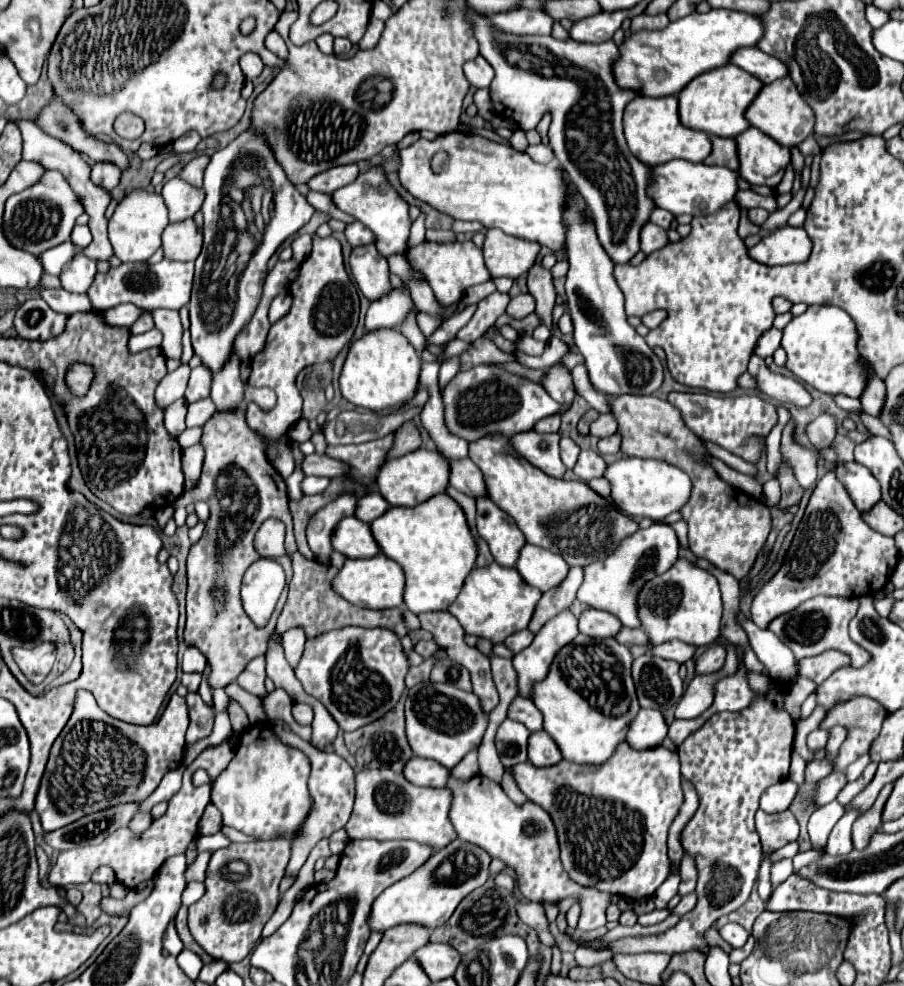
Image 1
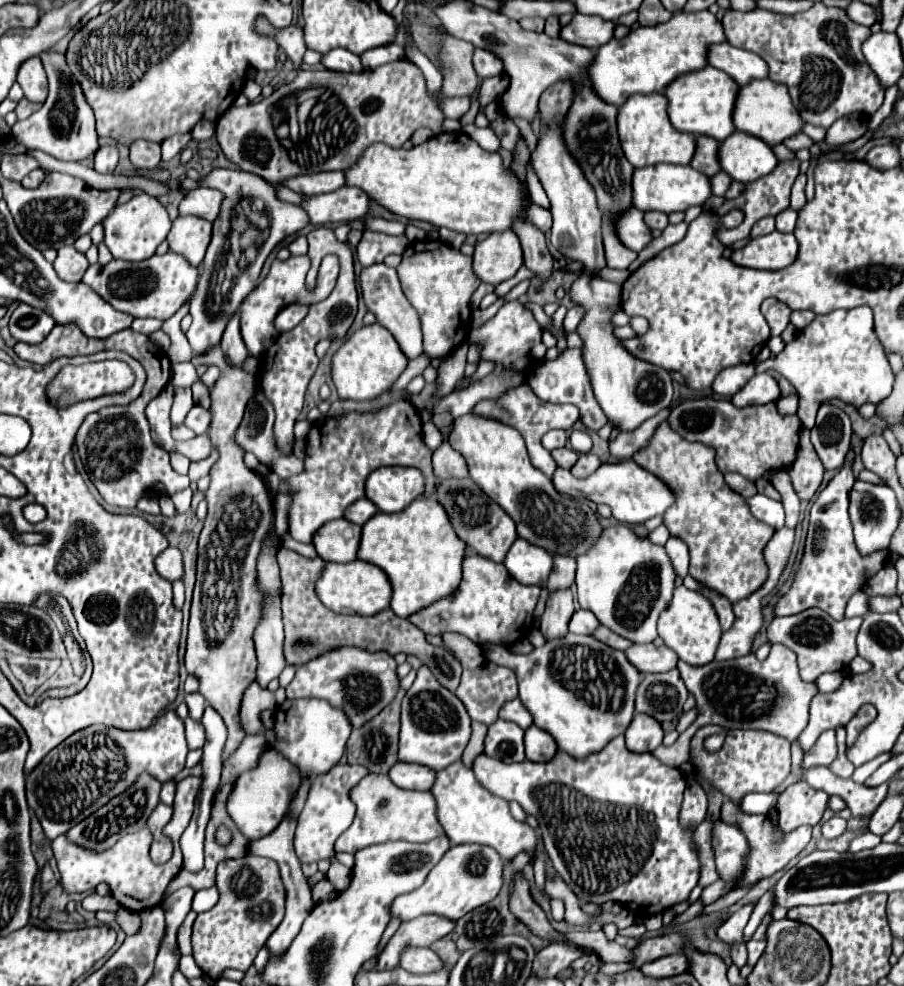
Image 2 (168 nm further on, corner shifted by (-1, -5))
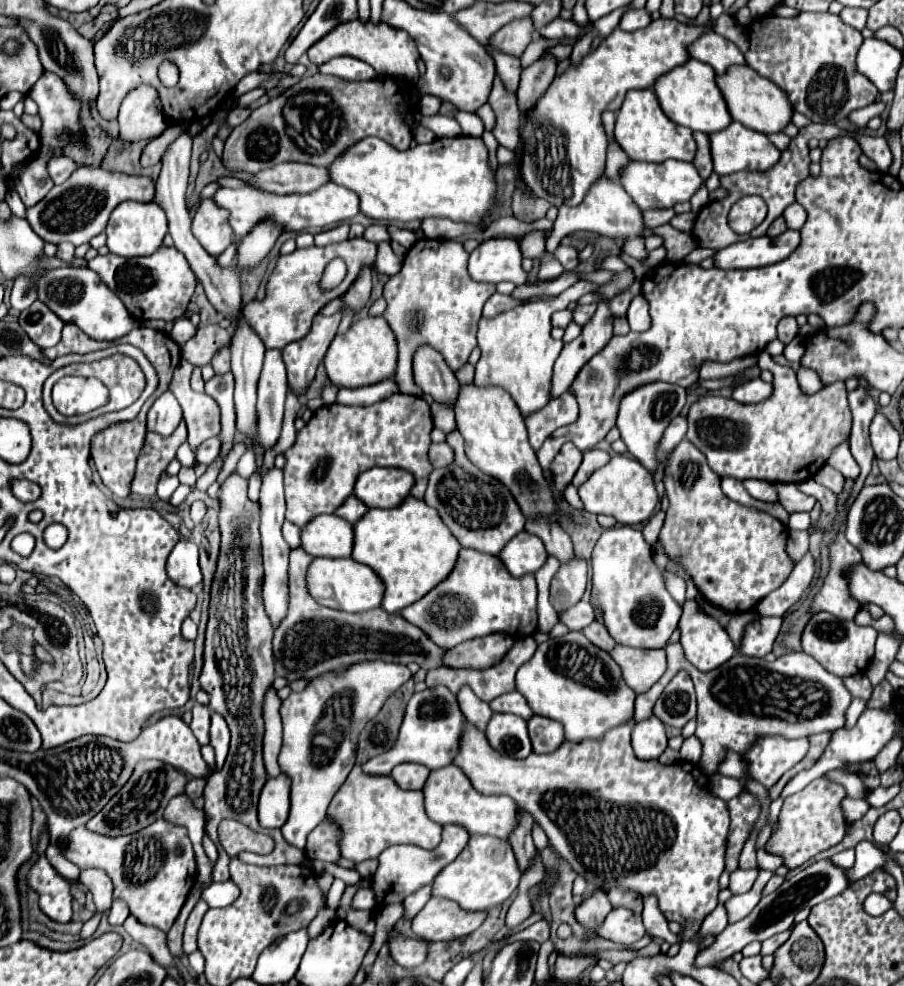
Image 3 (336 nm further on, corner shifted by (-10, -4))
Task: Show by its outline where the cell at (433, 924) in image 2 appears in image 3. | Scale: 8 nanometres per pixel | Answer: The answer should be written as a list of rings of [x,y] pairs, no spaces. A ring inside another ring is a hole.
[[[431,898],[413,918],[413,932],[427,940],[455,940],[471,934],[485,920],[485,912],[463,912],[455,902]]]

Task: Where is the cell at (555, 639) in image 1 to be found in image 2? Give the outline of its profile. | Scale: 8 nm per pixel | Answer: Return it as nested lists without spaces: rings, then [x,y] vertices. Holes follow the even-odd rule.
[[[558,589],[548,597],[546,611],[540,621],[540,631],[546,635],[548,641],[568,633],[568,621],[574,613],[572,599],[574,597],[570,589]]]

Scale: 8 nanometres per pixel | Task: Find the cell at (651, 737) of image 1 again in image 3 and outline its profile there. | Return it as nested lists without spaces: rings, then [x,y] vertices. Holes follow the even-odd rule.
[[[651,716],[647,720],[633,724],[631,744],[635,750],[635,756],[641,760],[659,758],[663,750],[667,748],[667,734],[665,726],[657,716]]]

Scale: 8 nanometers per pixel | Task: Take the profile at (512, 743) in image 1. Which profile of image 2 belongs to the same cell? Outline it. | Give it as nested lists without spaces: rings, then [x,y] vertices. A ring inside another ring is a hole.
[[[494,721],[488,727],[488,735],[484,739],[484,753],[500,759],[504,763],[514,763],[524,759],[524,731],[512,721]]]

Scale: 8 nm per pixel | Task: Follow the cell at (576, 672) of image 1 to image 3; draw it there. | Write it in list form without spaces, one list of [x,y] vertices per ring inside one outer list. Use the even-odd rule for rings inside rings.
[[[569,632],[561,638],[549,638],[539,644],[535,656],[523,664],[517,672],[517,690],[527,698],[531,710],[537,716],[547,716],[557,720],[565,728],[565,738],[569,742],[581,740],[597,740],[605,736],[611,728],[621,724],[629,724],[635,712],[635,690],[627,686],[621,666],[611,658],[609,652],[603,652],[599,646],[591,644],[583,632]]]

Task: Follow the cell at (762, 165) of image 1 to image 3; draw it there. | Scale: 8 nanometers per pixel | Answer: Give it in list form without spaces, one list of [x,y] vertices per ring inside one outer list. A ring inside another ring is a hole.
[[[733,122],[729,128],[725,128],[721,132],[715,132],[709,138],[711,138],[711,152],[713,152],[715,172],[719,176],[741,172],[741,170],[767,172],[767,170],[771,170],[775,166],[775,162],[779,162],[779,156],[781,156],[781,152],[769,142],[769,138],[765,134],[753,132],[753,130],[745,128],[739,122]]]

